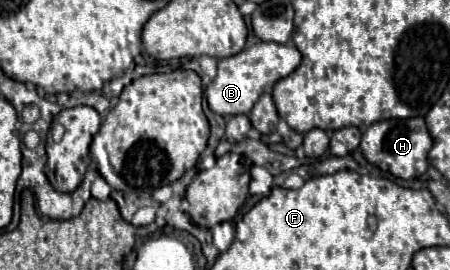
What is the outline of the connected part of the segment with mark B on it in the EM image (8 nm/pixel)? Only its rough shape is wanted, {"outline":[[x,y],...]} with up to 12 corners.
{"outline":[[258,41],[218,61],[210,111],[248,115],[302,61],[288,43]]}

